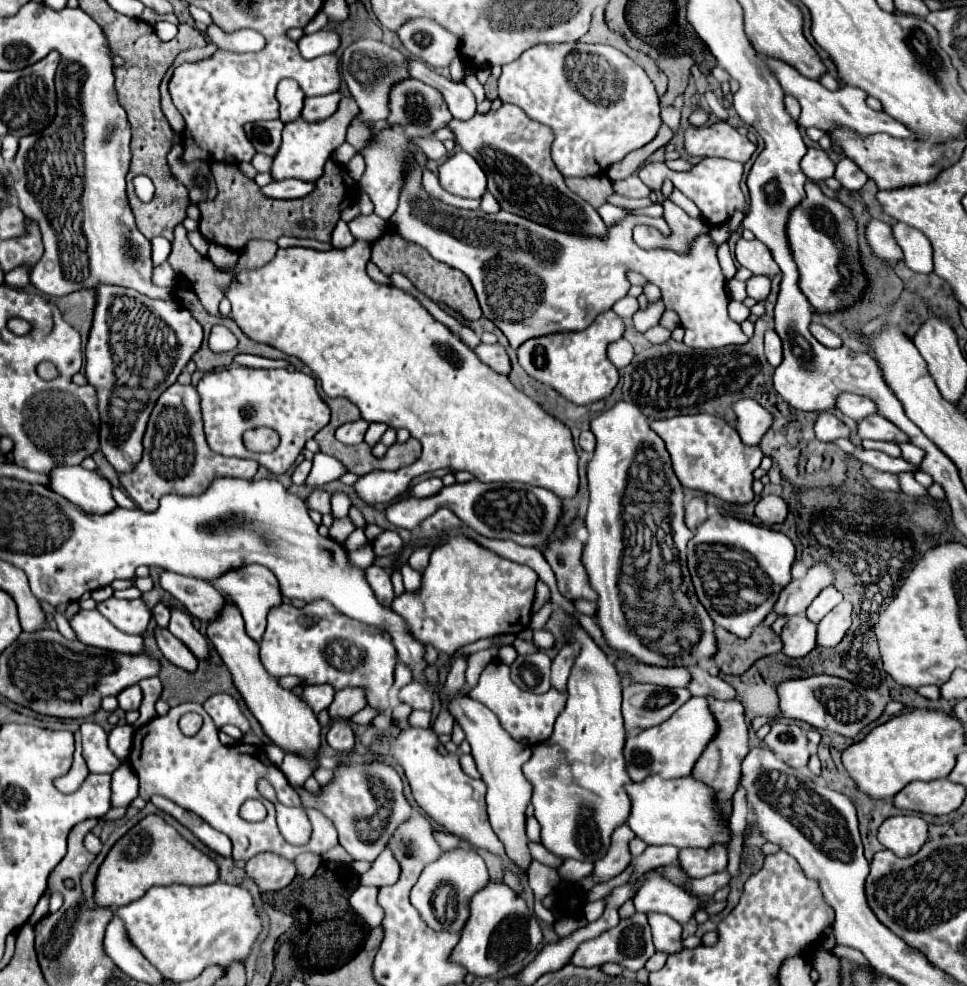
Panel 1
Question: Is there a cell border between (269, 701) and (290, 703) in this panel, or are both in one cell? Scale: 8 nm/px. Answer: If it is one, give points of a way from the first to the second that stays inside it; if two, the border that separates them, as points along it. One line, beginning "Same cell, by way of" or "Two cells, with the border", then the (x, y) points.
Same cell, by way of (279, 699)

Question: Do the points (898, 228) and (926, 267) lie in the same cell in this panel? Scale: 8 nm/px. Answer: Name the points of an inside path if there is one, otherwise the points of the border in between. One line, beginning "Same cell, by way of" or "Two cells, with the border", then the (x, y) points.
Same cell, by way of (915, 247)

